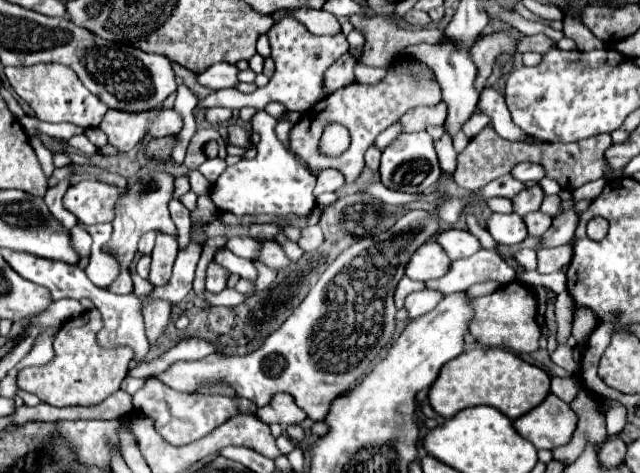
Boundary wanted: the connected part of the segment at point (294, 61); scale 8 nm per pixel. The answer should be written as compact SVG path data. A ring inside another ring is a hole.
M285 17L279 23L275 23L267 31L269 43L271 43L271 59L275 61L275 73L269 79L269 83L263 89L253 91L251 95L245 95L237 89L221 89L207 95L199 105L201 107L229 107L229 109L241 109L245 105L255 109L265 109L271 101L283 103L289 111L303 113L311 109L317 101L325 97L323 89L323 77L331 63L335 63L343 53L347 53L349 43L345 35L333 35L333 37L317 37L309 33L299 21Z

